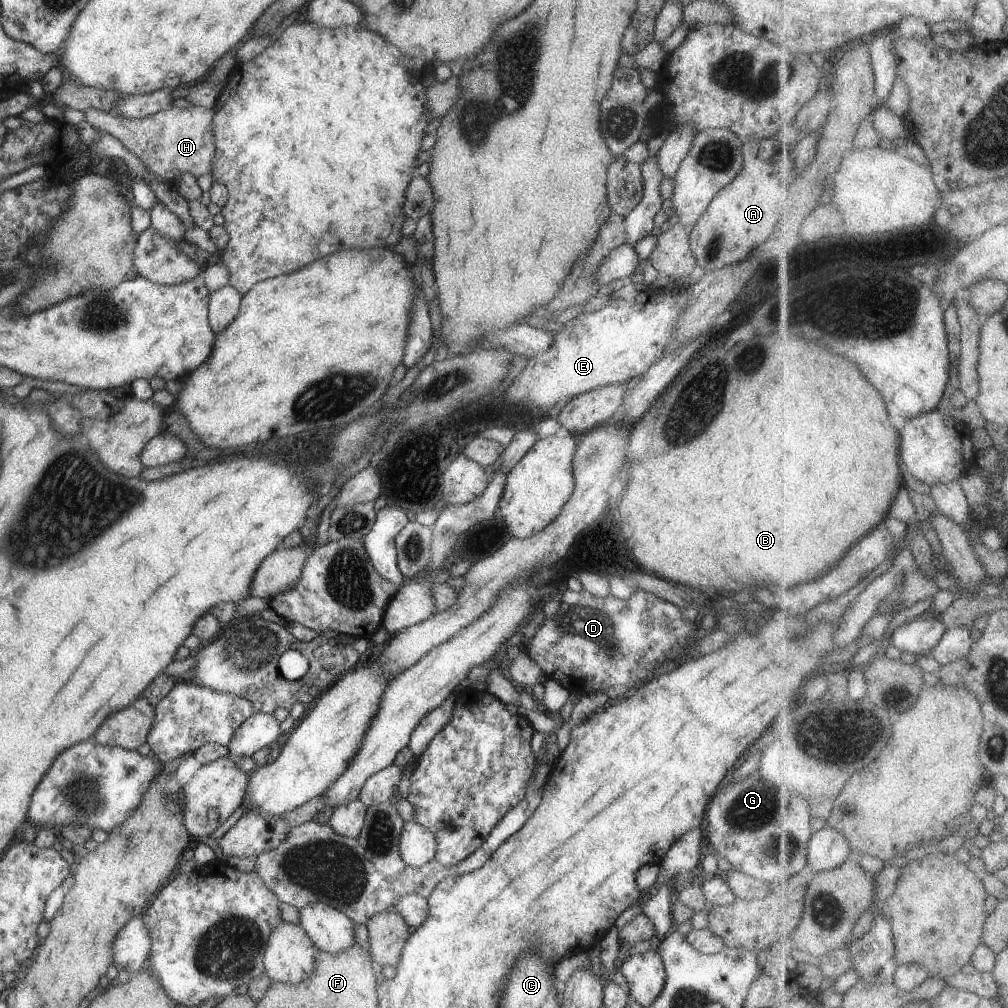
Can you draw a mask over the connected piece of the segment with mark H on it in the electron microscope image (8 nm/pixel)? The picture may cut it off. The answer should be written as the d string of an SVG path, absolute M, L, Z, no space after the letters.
M196 105L187 109L172 106L143 119L128 119L114 112L105 113L90 107L84 114L90 126L117 138L156 176L175 184L177 176L184 172L196 177L211 174L216 154L212 130L215 111Z

